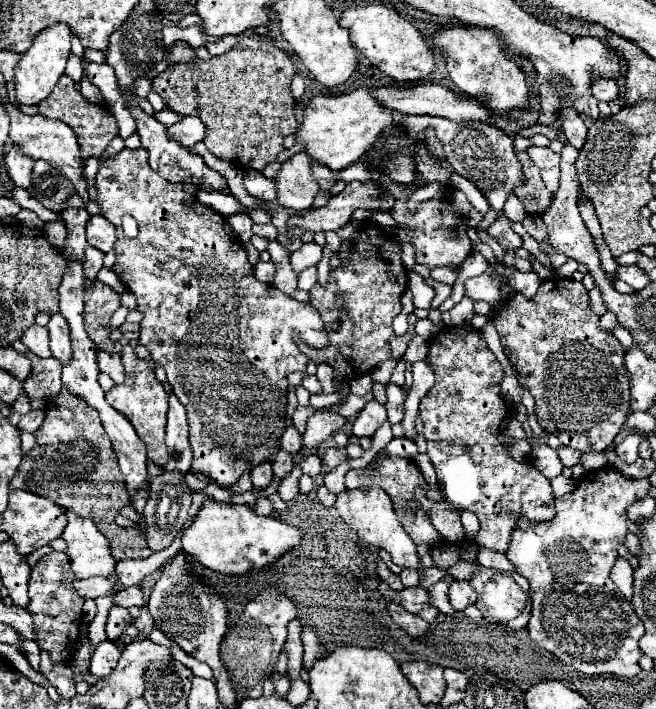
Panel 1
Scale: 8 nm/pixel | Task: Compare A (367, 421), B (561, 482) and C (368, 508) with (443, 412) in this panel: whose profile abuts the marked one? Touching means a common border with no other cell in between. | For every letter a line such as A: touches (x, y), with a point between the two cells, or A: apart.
A: apart
B: touches (552, 489)
C: apart

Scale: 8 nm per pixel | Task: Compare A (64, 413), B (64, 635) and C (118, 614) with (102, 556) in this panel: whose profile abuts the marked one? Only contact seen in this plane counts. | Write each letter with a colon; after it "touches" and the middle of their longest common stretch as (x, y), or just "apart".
A: touches (96, 527)
B: touches (70, 565)
C: apart

